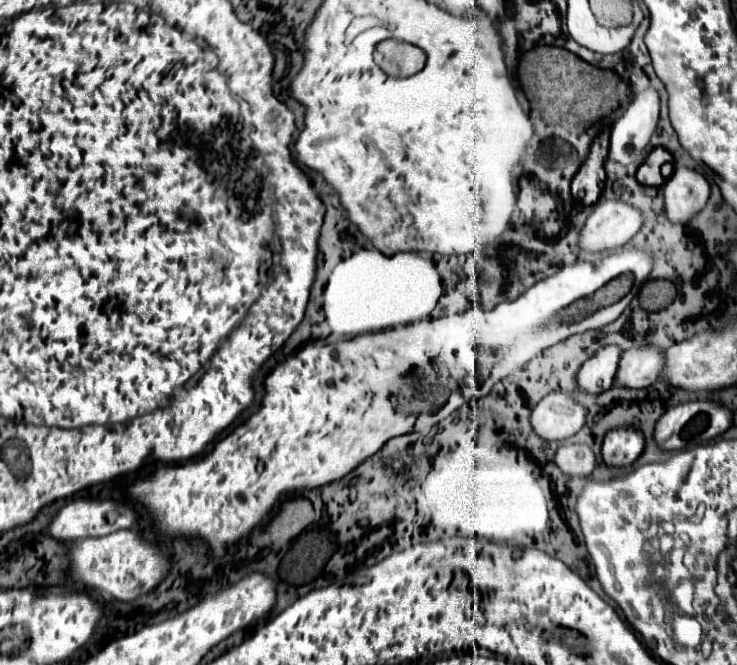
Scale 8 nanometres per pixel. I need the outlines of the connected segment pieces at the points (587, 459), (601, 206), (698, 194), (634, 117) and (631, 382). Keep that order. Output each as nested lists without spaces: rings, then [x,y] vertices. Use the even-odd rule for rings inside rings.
[[[562,444],[556,450],[554,464],[568,476],[590,476],[596,466],[596,458],[584,444]]]
[[[598,200],[580,228],[578,246],[584,252],[602,252],[624,246],[642,226],[642,212],[622,200]]]
[[[676,168],[662,186],[664,212],[672,224],[688,224],[710,196],[710,186],[702,174],[690,168]]]
[[[648,88],[636,92],[626,112],[616,120],[610,134],[608,160],[622,166],[642,164],[644,150],[656,130],[660,112],[660,98],[656,90]]]
[[[630,348],[620,354],[614,384],[622,388],[646,388],[656,382],[664,366],[664,352],[656,348]]]

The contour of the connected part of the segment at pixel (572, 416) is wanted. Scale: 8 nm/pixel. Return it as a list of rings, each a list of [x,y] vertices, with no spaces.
[[[552,392],[532,410],[530,424],[542,440],[568,440],[586,420],[586,412],[572,400],[570,392]]]

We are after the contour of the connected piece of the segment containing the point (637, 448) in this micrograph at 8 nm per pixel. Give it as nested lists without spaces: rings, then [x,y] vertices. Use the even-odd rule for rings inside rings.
[[[634,428],[610,430],[602,444],[602,460],[606,466],[630,466],[644,448],[644,438]]]

